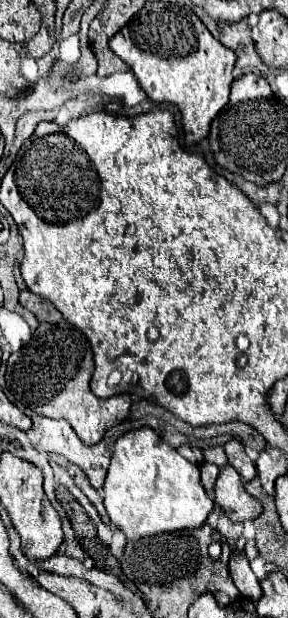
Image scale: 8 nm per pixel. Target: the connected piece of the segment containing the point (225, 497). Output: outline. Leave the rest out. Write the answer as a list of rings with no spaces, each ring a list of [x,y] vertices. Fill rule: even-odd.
[[[226,465],[220,471],[214,485],[214,493],[216,505],[222,507],[234,523],[256,519],[262,513],[262,503],[250,493],[246,493],[242,479],[232,465]]]

